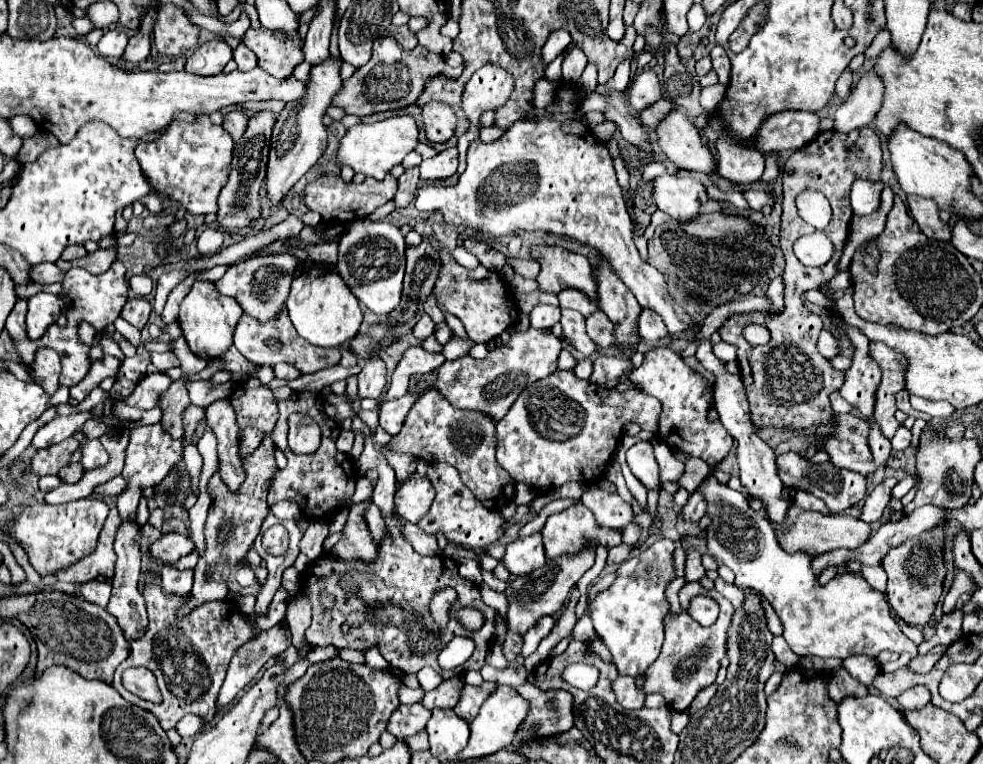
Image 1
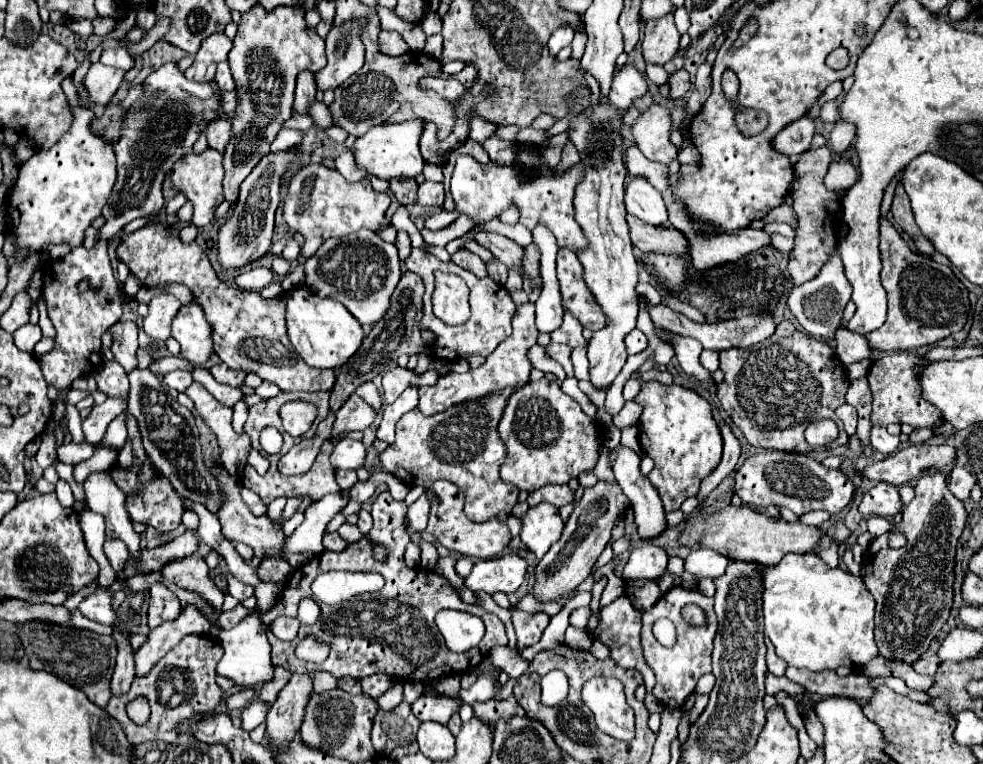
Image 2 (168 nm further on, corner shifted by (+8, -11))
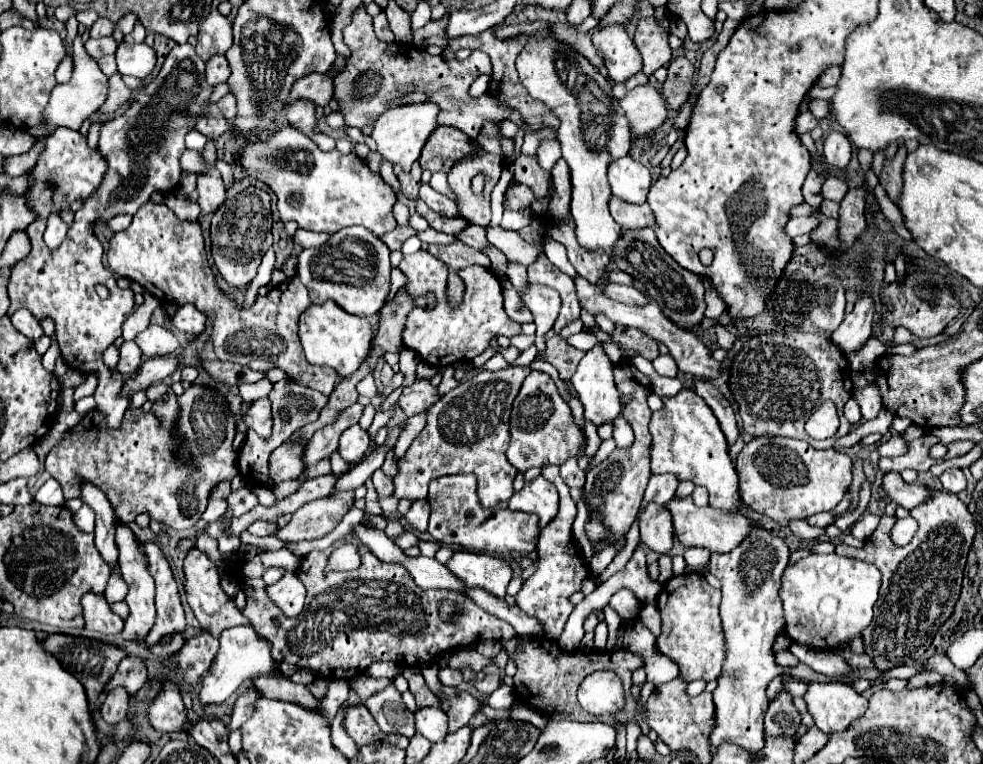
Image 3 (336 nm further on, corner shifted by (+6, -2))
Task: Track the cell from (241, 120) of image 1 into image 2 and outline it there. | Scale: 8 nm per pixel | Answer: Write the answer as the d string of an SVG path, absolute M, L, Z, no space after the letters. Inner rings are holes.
M220 116L220 118L216 118L214 122L210 122L210 124L206 126L204 134L206 134L206 138L208 138L208 148L214 148L214 150L218 150L218 152L224 152L226 142L228 142L230 136L232 136L232 124L230 124L228 118Z

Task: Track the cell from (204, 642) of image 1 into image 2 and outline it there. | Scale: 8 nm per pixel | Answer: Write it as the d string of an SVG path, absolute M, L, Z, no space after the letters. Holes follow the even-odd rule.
M194 634L186 636L152 668L148 676L136 678L128 694L110 698L106 710L112 718L116 718L122 724L130 744L138 746L142 742L152 742L152 740L172 744L178 740L178 730L176 730L178 724L184 724L194 718L202 718L222 702L222 690L216 684L216 670L214 670L220 656L222 656L222 646L218 644L218 640L210 636L194 636ZM138 696L144 696L150 704L150 720L144 726L136 726L126 716L126 702L132 702Z

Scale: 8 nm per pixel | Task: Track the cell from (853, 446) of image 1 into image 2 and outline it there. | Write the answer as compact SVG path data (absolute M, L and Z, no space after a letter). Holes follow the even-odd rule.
M950 444L932 446L908 446L898 450L892 456L886 456L884 462L870 464L862 476L876 482L888 482L894 486L902 486L912 478L918 478L926 470L942 470L956 460L956 448Z

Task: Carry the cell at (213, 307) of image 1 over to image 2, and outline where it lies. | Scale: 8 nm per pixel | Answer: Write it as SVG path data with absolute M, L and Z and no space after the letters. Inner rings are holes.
M194 302L180 308L178 316L172 322L172 336L182 346L182 358L186 358L194 366L204 364L214 352L210 324L200 306Z

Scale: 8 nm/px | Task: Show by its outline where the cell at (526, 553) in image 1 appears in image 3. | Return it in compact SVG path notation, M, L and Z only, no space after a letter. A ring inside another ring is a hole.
M456 551L448 569L460 577L466 587L482 587L496 597L506 595L506 585L512 579L512 567L506 559L476 551Z

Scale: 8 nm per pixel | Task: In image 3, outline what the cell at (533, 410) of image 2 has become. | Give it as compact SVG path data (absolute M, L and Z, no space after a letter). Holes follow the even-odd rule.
M532 371L516 395L510 413L510 435L512 439L506 449L506 457L520 473L532 467L562 465L564 461L578 457L586 443L584 431L576 423L572 409L558 393L554 381L542 371Z

